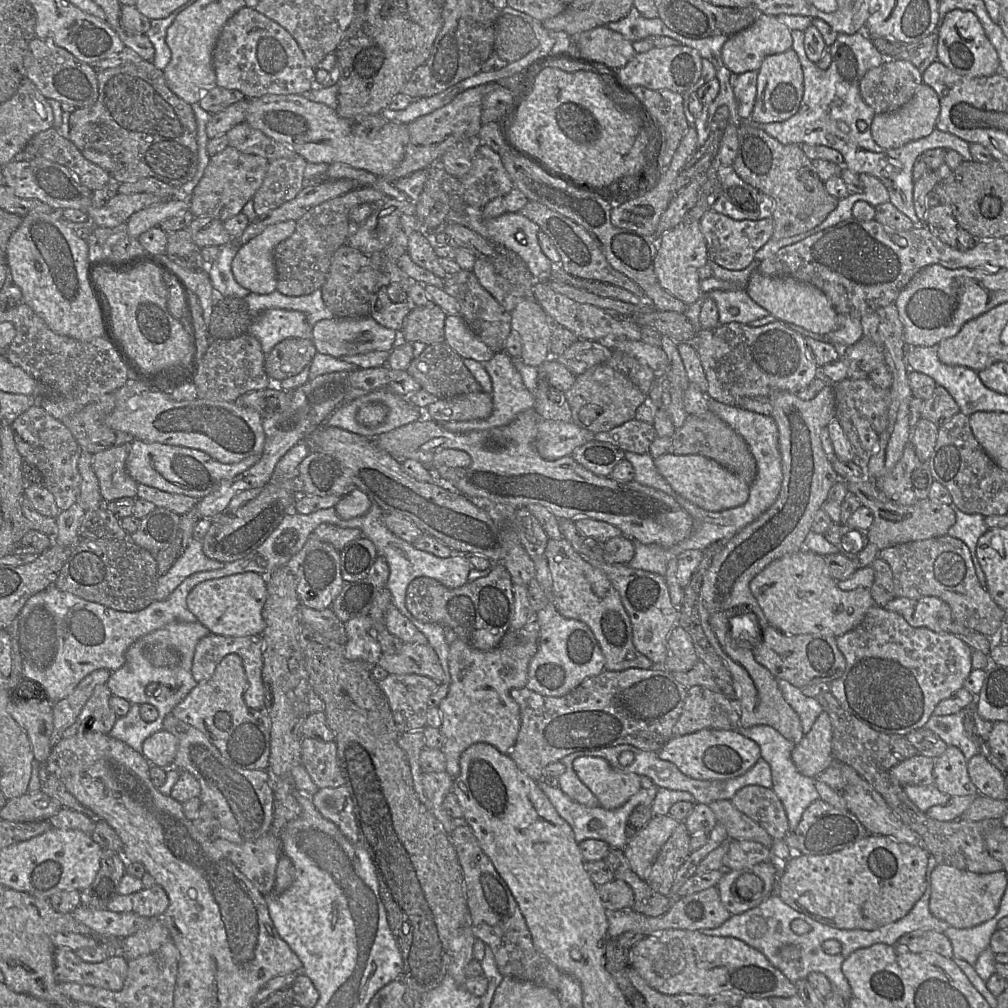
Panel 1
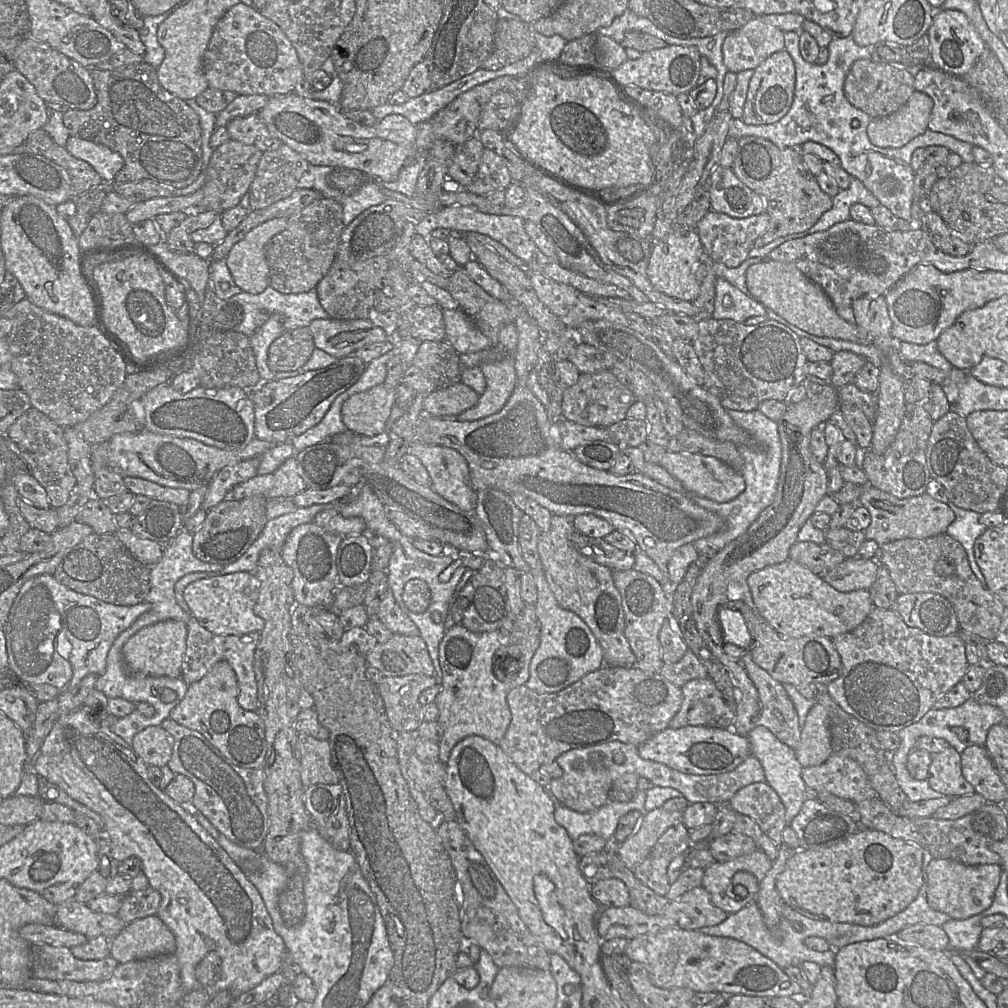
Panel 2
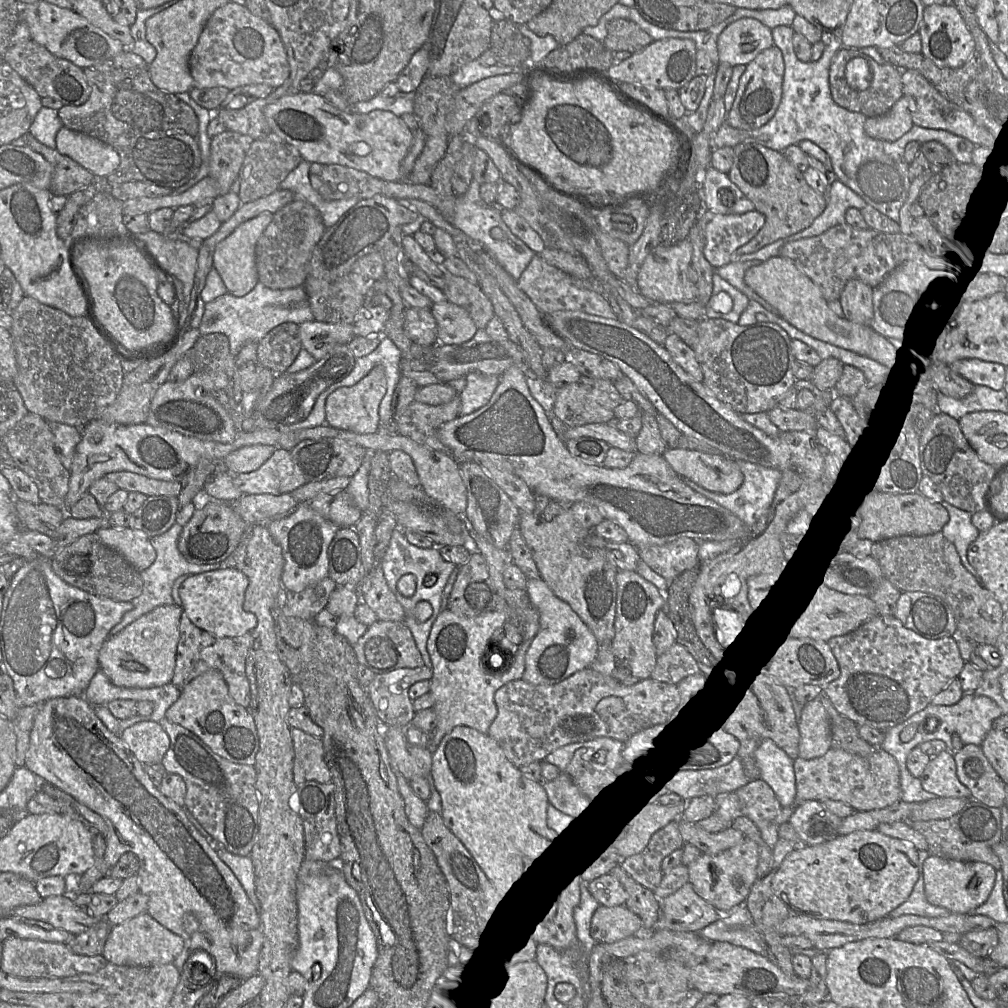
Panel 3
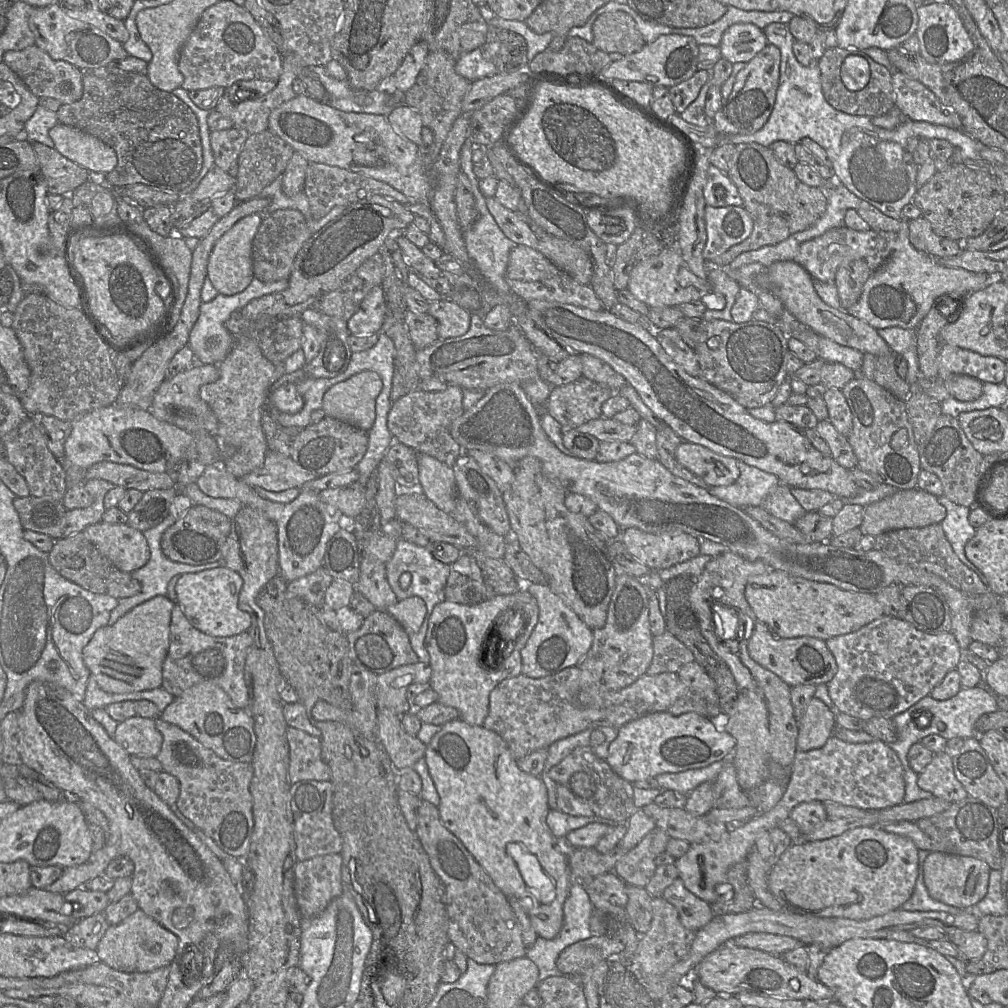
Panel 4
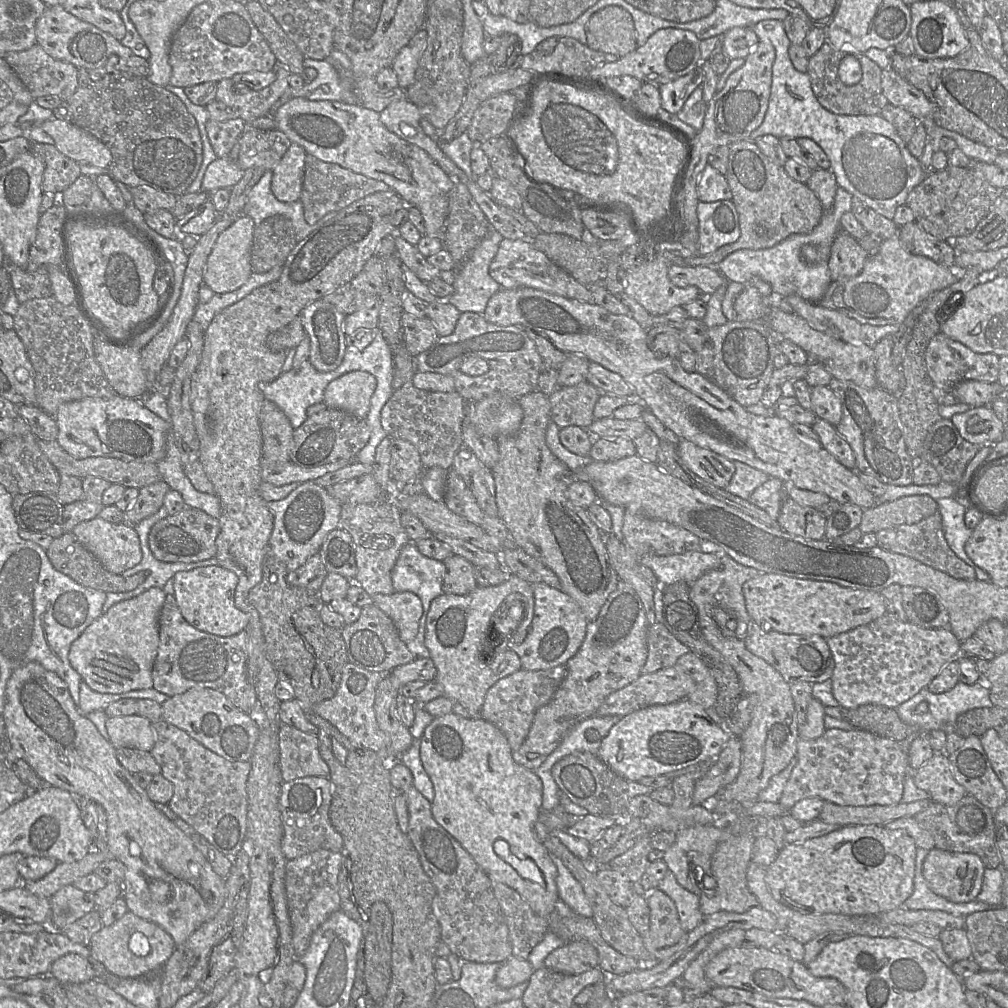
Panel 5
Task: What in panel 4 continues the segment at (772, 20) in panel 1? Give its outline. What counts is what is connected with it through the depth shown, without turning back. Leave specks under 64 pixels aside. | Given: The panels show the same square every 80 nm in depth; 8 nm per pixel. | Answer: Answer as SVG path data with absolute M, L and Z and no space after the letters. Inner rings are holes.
M736 23L723 33L720 41L722 58L732 64L748 63L768 44L762 29L751 23Z

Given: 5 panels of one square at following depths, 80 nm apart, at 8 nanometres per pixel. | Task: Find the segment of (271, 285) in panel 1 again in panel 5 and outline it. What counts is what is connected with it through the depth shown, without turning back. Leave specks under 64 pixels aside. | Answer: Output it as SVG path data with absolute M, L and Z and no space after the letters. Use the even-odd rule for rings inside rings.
M241 215L218 236L208 256L203 274L203 284L208 286L214 293L233 292L248 281L253 272L251 253L255 227L256 225L251 217Z

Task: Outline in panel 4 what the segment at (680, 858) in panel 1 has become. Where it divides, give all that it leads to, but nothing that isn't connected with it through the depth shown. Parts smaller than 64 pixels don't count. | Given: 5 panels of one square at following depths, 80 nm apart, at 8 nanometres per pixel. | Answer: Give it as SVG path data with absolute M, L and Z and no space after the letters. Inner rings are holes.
M660 828L651 830L615 864L614 872L627 884L645 887L655 873L655 858L665 852L670 836Z

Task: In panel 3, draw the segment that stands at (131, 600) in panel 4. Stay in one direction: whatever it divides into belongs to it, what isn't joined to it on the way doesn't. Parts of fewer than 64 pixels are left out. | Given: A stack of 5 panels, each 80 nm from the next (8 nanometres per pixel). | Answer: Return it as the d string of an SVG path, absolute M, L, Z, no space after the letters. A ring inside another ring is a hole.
M175 522L164 534L149 538L156 550L156 559L150 567L140 572L144 583L142 594L131 601L134 606L133 609L127 612L122 620L111 629L110 636L117 634L126 626L158 606L175 604L172 597L172 587L179 576L195 575L223 569L220 568L221 562L214 564L194 564L186 560L178 549L178 539L182 528L183 526Z

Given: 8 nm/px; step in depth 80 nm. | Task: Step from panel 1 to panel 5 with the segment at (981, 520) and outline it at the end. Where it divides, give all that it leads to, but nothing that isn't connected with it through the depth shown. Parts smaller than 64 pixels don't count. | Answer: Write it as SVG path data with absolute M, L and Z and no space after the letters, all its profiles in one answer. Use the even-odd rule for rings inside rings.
M957 497L940 498L936 502L941 514L944 536L951 550L973 568L978 580L990 581L989 575L973 563L964 549L966 541L972 534L972 530L964 523L964 515L969 508L967 504Z

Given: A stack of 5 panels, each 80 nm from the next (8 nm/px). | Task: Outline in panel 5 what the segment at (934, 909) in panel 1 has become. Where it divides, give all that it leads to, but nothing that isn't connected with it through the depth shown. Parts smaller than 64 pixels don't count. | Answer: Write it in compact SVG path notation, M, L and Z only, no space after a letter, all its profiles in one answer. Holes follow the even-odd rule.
M932 849L923 862L923 877L930 890L953 903L963 904L976 900L982 889L985 866L981 859L970 853L956 853Z

